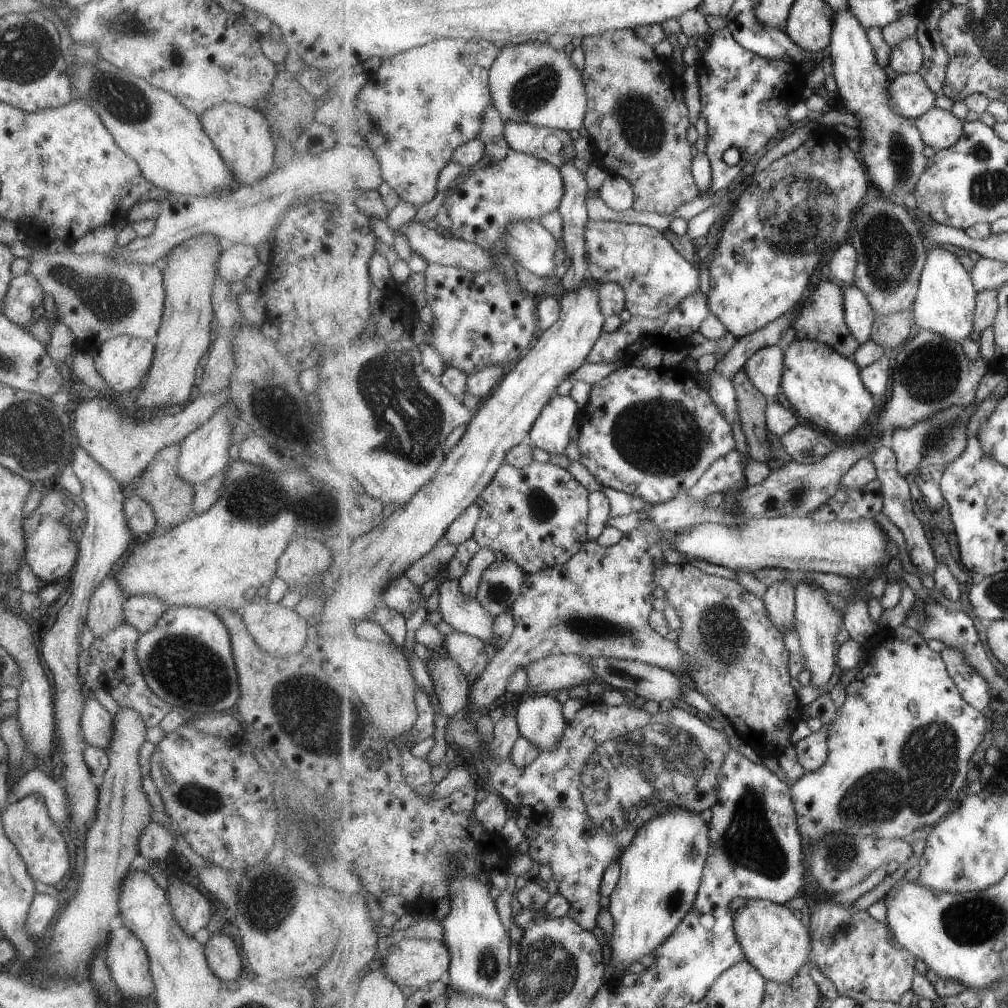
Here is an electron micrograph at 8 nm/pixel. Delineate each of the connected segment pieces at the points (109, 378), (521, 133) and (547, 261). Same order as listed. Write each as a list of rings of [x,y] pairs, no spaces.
[[[120,335],[93,348],[94,368],[107,387],[125,392],[146,376],[153,350],[153,341]]]
[[[505,120],[505,139],[515,151],[536,155],[554,166],[561,167],[566,153],[573,149],[574,142],[567,132],[532,123],[515,123]]]
[[[540,221],[514,223],[506,240],[511,256],[527,271],[546,278],[555,270],[559,239]]]

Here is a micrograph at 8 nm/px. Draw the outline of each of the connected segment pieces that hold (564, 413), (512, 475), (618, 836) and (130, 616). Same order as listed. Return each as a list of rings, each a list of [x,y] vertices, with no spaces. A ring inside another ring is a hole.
[[[569,394],[556,395],[530,433],[532,443],[552,459],[563,455],[565,448],[569,446],[569,432],[579,424],[581,412],[577,402]]]
[[[549,460],[545,464],[534,461],[524,468],[505,462],[477,500],[476,504],[482,509],[482,514],[472,538],[476,539],[481,547],[505,554],[508,559],[517,562],[527,574],[565,565],[591,540],[588,525],[590,494],[583,484],[575,480],[571,472],[557,466],[553,461]]]
[[[587,701],[584,708],[567,724],[567,729],[564,733],[564,738],[560,741],[560,746],[556,751],[542,751],[539,757],[531,764],[525,767],[517,767],[512,758],[506,759],[501,763],[496,763],[490,754],[490,742],[485,749],[481,748],[483,742],[479,740],[479,732],[476,730],[474,718],[469,715],[454,715],[448,718],[447,726],[445,728],[445,736],[449,745],[458,746],[465,751],[469,751],[473,758],[477,761],[482,761],[486,767],[487,786],[489,790],[498,793],[503,799],[521,807],[522,805],[529,805],[533,811],[533,820],[540,829],[535,837],[532,838],[529,844],[528,855],[532,861],[536,861],[539,865],[548,864],[552,870],[553,878],[559,885],[559,893],[570,904],[570,910],[566,914],[568,918],[575,920],[581,927],[586,930],[593,930],[598,927],[597,918],[601,913],[601,886],[604,878],[605,870],[616,860],[619,860],[621,854],[632,844],[634,837],[638,834],[639,828],[648,820],[669,812],[670,806],[675,808],[679,806],[688,809],[689,811],[696,811],[700,813],[704,810],[715,807],[718,802],[718,779],[717,772],[721,765],[723,765],[727,752],[731,749],[729,746],[729,738],[725,732],[719,732],[715,728],[711,728],[709,724],[705,724],[699,716],[695,713],[687,712],[687,710],[680,710],[674,708],[669,712],[649,714],[643,708],[635,708],[631,703],[625,703],[622,706],[607,706],[605,702]]]
[[[132,595],[125,597],[122,605],[124,623],[133,626],[139,634],[148,632],[155,625],[157,618],[168,608],[153,595]]]

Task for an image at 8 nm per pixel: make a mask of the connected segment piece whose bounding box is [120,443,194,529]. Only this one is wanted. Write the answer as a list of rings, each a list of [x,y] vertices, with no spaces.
[[[179,445],[165,446],[161,448],[148,463],[144,472],[129,485],[121,485],[121,493],[125,499],[138,497],[145,500],[153,510],[155,521],[163,528],[171,529],[179,525],[189,517],[192,512],[192,495],[194,488],[182,482],[176,476],[176,461],[179,455]]]

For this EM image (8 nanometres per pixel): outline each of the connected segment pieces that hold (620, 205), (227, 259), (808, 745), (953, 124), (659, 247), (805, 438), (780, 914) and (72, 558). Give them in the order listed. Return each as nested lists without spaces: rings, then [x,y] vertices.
[[[608,174],[599,193],[607,207],[616,212],[634,209],[635,194],[633,186],[621,176]]]
[[[225,244],[216,263],[216,272],[229,284],[247,280],[248,273],[259,263],[258,256],[259,252],[250,245]]]
[[[827,723],[817,732],[813,732],[810,736],[793,744],[798,763],[803,767],[805,772],[817,771],[829,759],[828,737],[831,726],[831,723]]]
[[[933,108],[915,120],[926,146],[939,151],[954,146],[963,135],[966,122],[951,110]]]
[[[616,221],[589,222],[586,250],[591,278],[600,285],[619,284],[626,293],[626,310],[631,317],[664,317],[700,290],[700,270],[676,250],[665,232],[655,228]]]
[[[798,424],[779,438],[784,452],[791,460],[805,465],[815,464],[839,448],[827,434],[817,432],[805,424]]]
[[[749,899],[735,914],[734,928],[746,958],[764,975],[766,982],[789,983],[805,970],[811,961],[812,934],[787,906]]]
[[[47,488],[46,496],[43,496],[39,507],[33,510],[28,518],[23,520],[22,533],[24,534],[24,560],[33,574],[44,586],[51,585],[66,578],[67,573],[76,562],[76,542],[69,535],[69,528],[58,522],[61,512],[71,512],[74,504],[67,500],[67,494],[61,494],[57,490]]]

